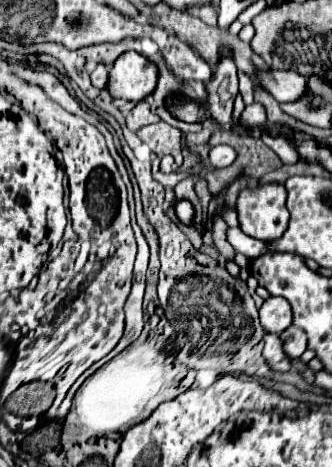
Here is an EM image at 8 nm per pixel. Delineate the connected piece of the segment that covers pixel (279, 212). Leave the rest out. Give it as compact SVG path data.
M264 184L256 190L244 190L238 198L238 220L244 234L259 240L274 240L282 236L288 226L288 210L286 210L286 192L282 184Z

